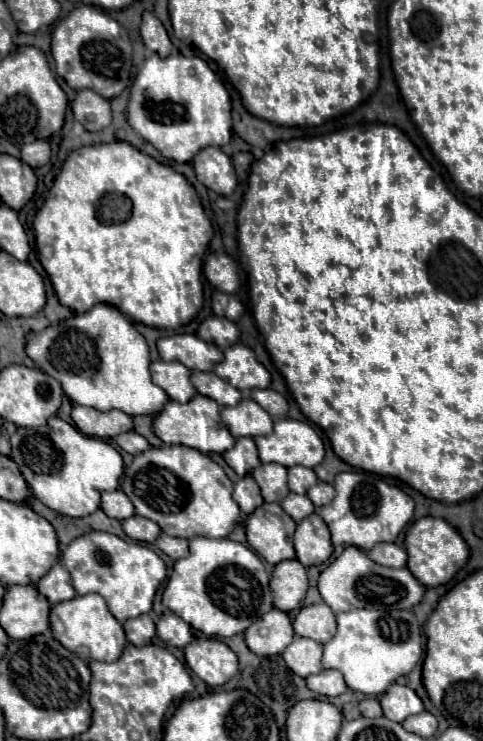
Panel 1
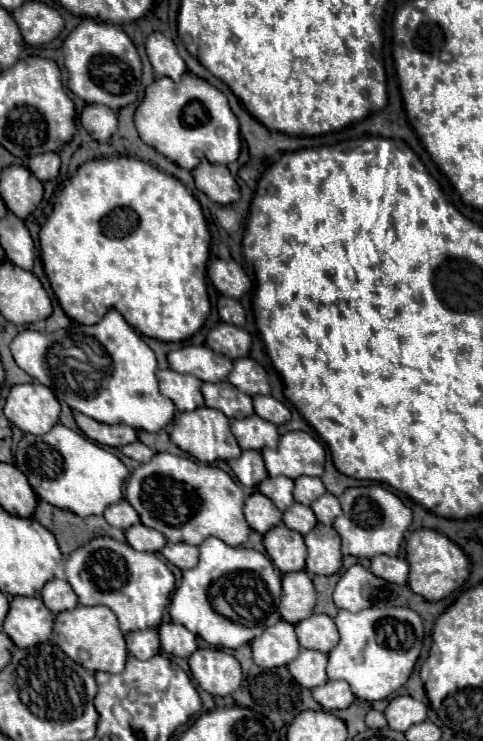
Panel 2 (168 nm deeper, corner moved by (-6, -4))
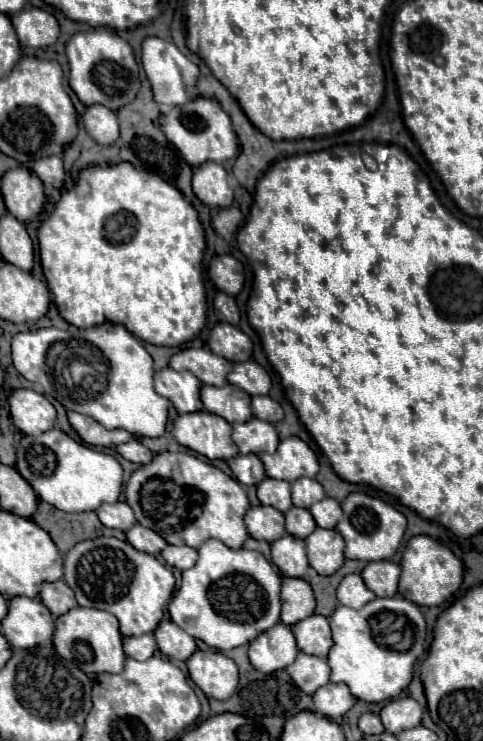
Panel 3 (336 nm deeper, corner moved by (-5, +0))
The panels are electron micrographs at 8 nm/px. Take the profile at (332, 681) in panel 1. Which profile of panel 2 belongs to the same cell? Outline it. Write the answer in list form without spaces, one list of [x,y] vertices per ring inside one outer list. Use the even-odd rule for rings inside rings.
[[[329,680],[327,684],[319,686],[313,690],[313,698],[325,708],[325,710],[345,710],[353,704],[355,696],[349,688],[347,682],[339,680],[339,682],[333,682]]]

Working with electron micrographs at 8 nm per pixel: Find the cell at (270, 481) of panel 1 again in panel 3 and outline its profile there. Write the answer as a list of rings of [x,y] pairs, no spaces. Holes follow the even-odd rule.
[[[266,478],[264,482],[258,484],[258,498],[262,504],[268,504],[268,506],[278,508],[280,512],[286,512],[288,508],[292,508],[290,482]]]

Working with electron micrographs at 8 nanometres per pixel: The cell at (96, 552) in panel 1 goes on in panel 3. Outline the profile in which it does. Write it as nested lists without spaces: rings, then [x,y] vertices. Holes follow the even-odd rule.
[[[106,536],[80,542],[64,556],[64,582],[74,590],[80,606],[112,612],[120,622],[122,636],[154,632],[174,592],[174,574],[156,556]]]

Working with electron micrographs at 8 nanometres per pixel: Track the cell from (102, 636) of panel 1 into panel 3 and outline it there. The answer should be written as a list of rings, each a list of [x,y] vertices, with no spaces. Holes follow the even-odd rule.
[[[76,606],[66,614],[58,616],[54,630],[54,648],[56,652],[60,652],[60,656],[72,660],[86,674],[100,674],[100,672],[116,674],[124,668],[124,660],[126,660],[116,616],[98,608]]]

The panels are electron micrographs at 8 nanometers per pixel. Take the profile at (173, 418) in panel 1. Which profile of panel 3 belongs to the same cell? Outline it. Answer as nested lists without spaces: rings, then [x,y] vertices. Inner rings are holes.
[[[206,410],[180,414],[174,420],[172,434],[178,444],[206,456],[208,460],[228,460],[240,454],[230,438],[230,422]]]

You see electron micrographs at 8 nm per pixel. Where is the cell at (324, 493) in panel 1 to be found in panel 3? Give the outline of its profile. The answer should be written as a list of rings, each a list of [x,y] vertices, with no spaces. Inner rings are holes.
[[[326,496],[324,500],[312,504],[310,514],[314,516],[314,520],[320,528],[334,528],[336,522],[340,520],[340,516],[342,516],[342,508],[340,508],[340,502]]]

